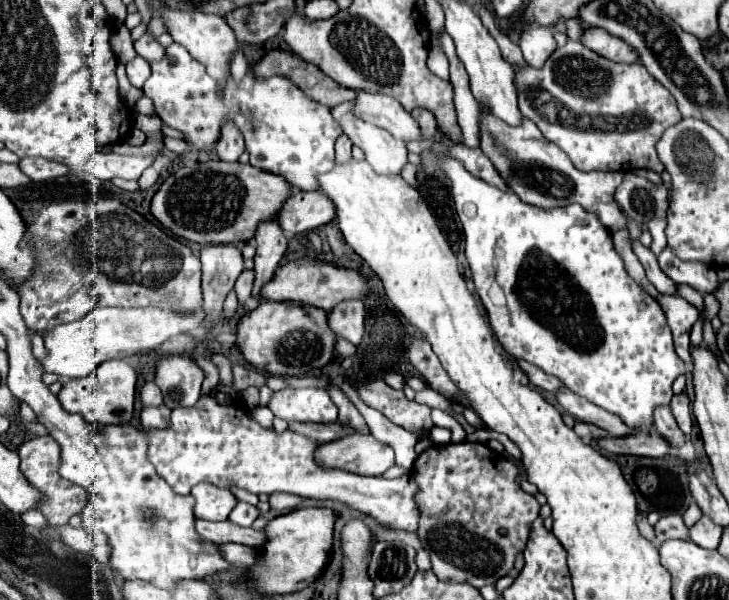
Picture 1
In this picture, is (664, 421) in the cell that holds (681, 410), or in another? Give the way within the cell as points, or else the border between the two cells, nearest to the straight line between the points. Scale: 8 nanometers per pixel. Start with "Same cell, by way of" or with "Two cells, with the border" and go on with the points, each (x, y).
Two cells, with the border (670, 406), (671, 411), (675, 416), (676, 424), (679, 426), (679, 429), (683, 431), (683, 433), (687, 436)

